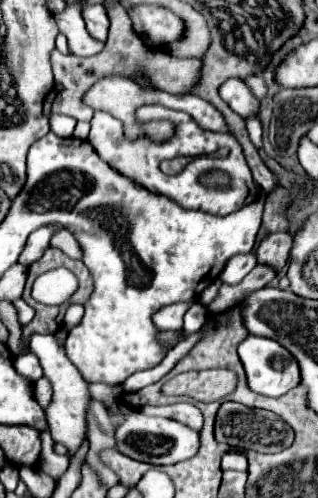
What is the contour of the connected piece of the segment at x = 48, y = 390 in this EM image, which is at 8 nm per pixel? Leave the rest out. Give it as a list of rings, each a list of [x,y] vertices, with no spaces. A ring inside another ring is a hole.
[[[42,376],[36,382],[36,396],[38,396],[38,402],[42,404],[42,408],[46,408],[48,402],[50,402],[50,398],[52,398],[52,384],[48,382],[48,378]]]

